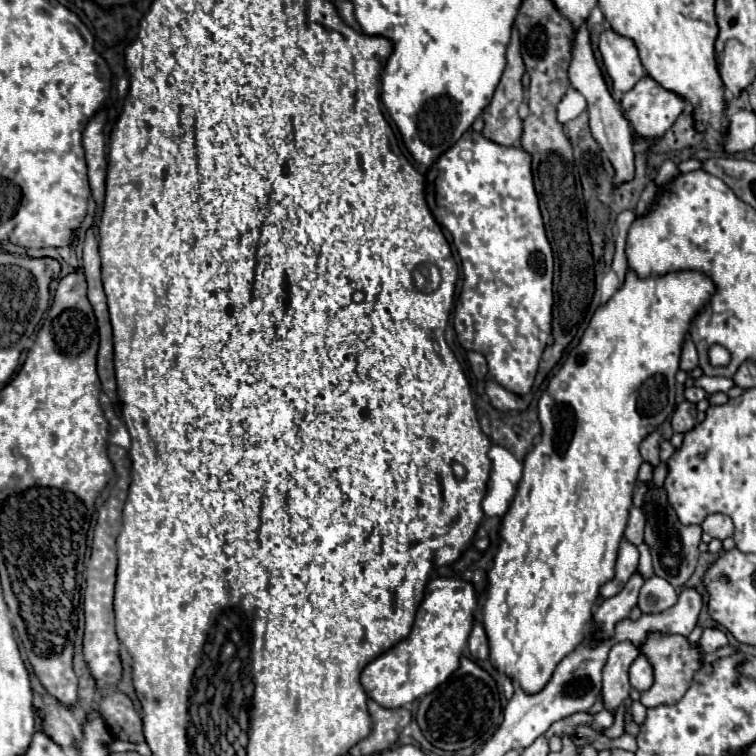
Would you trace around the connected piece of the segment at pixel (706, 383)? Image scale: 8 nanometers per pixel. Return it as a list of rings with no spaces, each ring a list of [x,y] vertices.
[[[702,375],[702,377],[696,379],[696,387],[702,387],[708,395],[718,393],[718,391],[726,393],[730,387],[734,387],[734,381],[726,379],[726,377],[706,377],[706,375]]]

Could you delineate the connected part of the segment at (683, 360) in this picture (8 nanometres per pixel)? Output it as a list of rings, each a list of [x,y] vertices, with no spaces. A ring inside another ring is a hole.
[[[686,337],[684,345],[682,345],[682,355],[680,355],[680,369],[682,371],[692,371],[698,365],[698,353],[694,343]]]

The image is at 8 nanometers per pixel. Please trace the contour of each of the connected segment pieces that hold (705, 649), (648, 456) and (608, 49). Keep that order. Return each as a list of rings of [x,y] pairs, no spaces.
[[[704,629],[702,639],[700,639],[700,649],[702,653],[714,653],[720,647],[726,647],[728,639],[720,629]]]
[[[654,431],[654,433],[650,433],[650,435],[640,443],[642,459],[648,461],[648,463],[652,463],[654,467],[660,463],[660,459],[658,459],[658,445],[660,445],[660,439],[662,439],[660,433]]]
[[[608,29],[600,35],[598,49],[602,53],[606,73],[612,79],[614,91],[626,93],[640,79],[646,77],[646,71],[640,63],[638,51],[636,51],[636,47],[630,39],[626,39],[626,37],[614,33],[612,29]]]

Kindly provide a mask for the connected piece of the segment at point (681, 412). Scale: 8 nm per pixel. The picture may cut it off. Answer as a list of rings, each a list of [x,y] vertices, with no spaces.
[[[680,403],[672,415],[672,429],[674,433],[688,433],[696,425],[696,405],[694,403]]]

